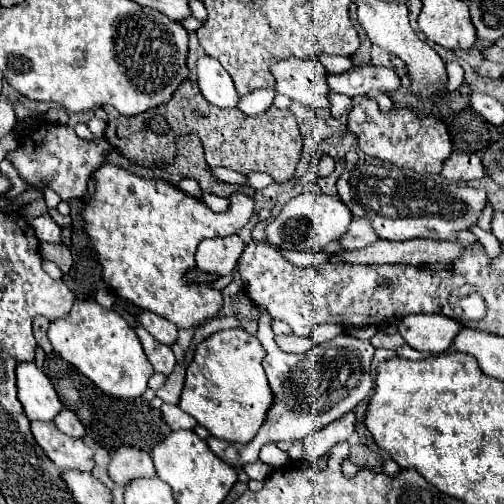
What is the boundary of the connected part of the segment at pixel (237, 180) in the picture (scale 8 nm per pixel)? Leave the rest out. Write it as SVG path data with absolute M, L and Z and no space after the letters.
M210 168L210 174L222 182L228 182L228 184L244 184L246 178L234 170L228 170L228 168Z

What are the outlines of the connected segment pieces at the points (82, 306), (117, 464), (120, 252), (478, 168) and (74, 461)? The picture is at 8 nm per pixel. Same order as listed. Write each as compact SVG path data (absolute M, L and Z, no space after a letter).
M76 300L70 314L50 324L48 338L52 348L86 378L90 378L102 392L118 398L138 398L144 394L148 378L154 374L136 332L126 320L106 310L94 300Z
M122 446L120 450L116 450L110 456L108 476L120 486L126 486L128 480L132 480L132 478L140 478L140 476L148 478L154 474L156 474L156 470L154 470L152 458L144 450Z
M114 164L98 168L92 178L96 186L94 194L84 198L82 230L98 256L98 262L102 266L102 280L110 286L110 290L118 298L124 298L126 302L142 310L150 310L174 322L178 328L194 328L208 318L214 318L222 308L222 290L216 290L210 284L190 284L186 280L186 272L196 266L194 254L204 238L232 236L252 218L252 198L244 194L234 194L232 200L240 200L240 204L232 204L228 212L212 212L202 200L184 194L178 186L162 178L136 176L134 172Z
M452 154L440 172L448 180L480 180L486 176L480 154Z
M32 422L32 434L60 470L92 472L94 452L80 438L62 434L52 422Z

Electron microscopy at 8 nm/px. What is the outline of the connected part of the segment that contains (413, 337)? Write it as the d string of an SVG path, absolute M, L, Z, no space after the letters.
M412 314L398 322L404 342L424 354L446 352L462 326L442 314Z

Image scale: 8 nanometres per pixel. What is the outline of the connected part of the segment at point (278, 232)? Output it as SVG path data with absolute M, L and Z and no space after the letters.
M308 192L292 198L280 216L268 224L266 236L268 240L278 248L290 248L290 250L304 250L304 244L320 244L326 246L332 240L338 240L350 226L352 214L344 206L344 202L338 200L338 196L328 196L324 192Z

